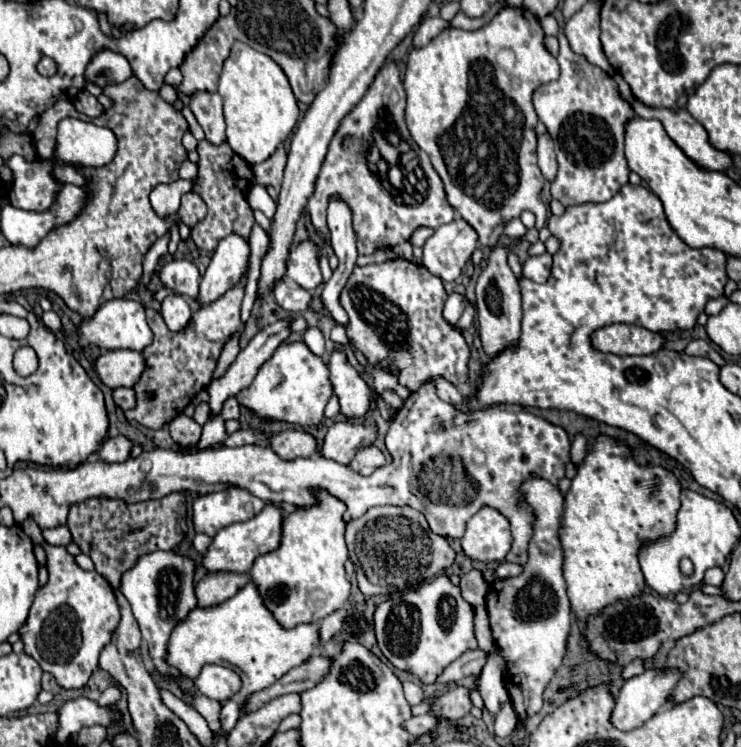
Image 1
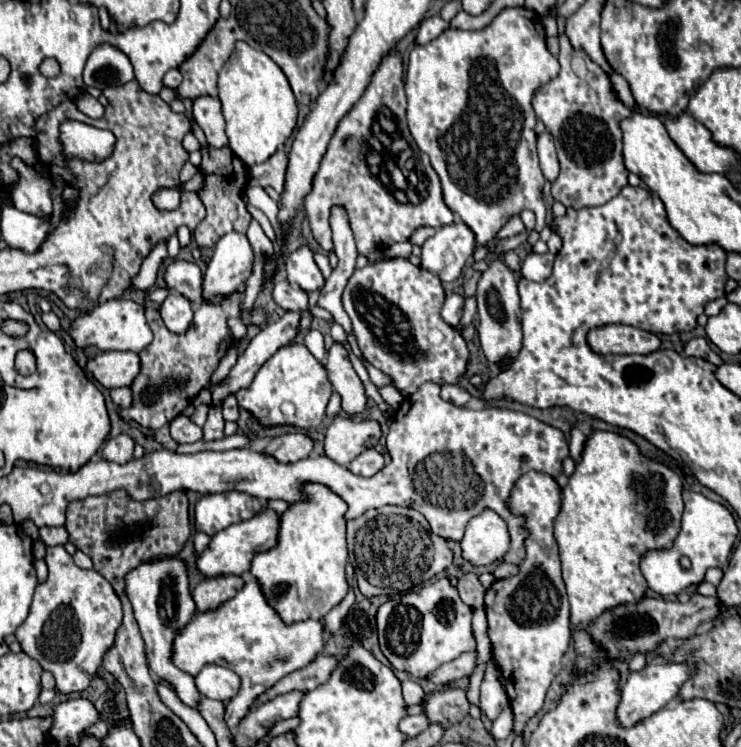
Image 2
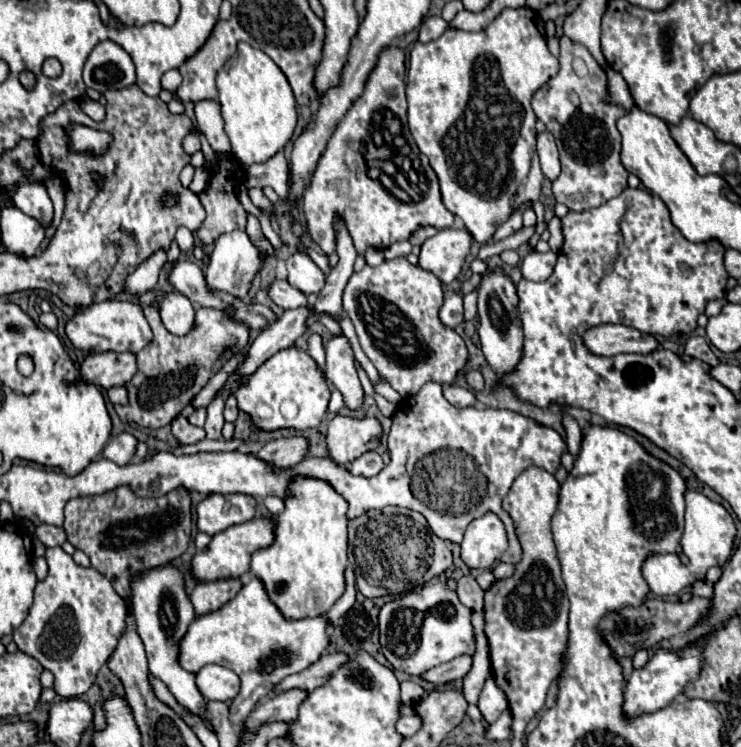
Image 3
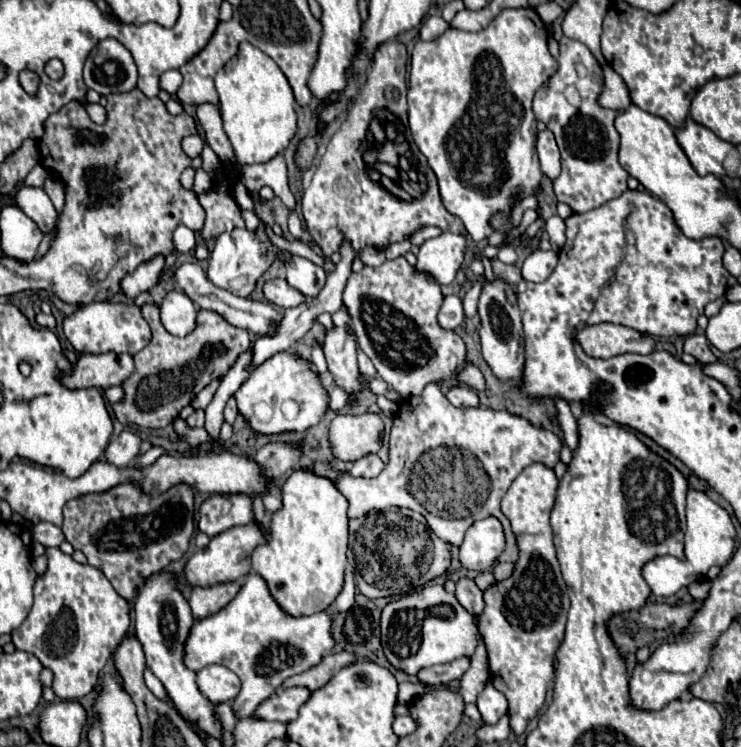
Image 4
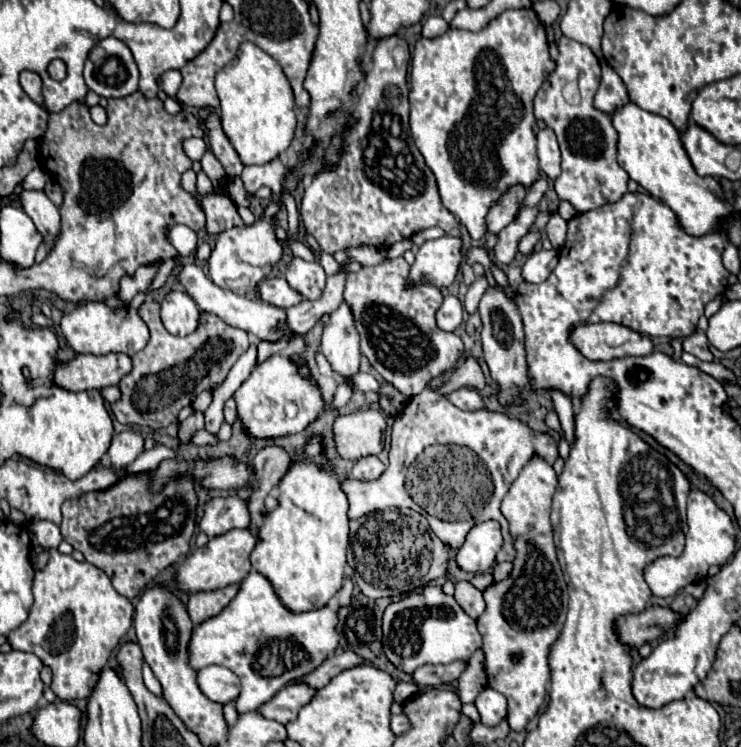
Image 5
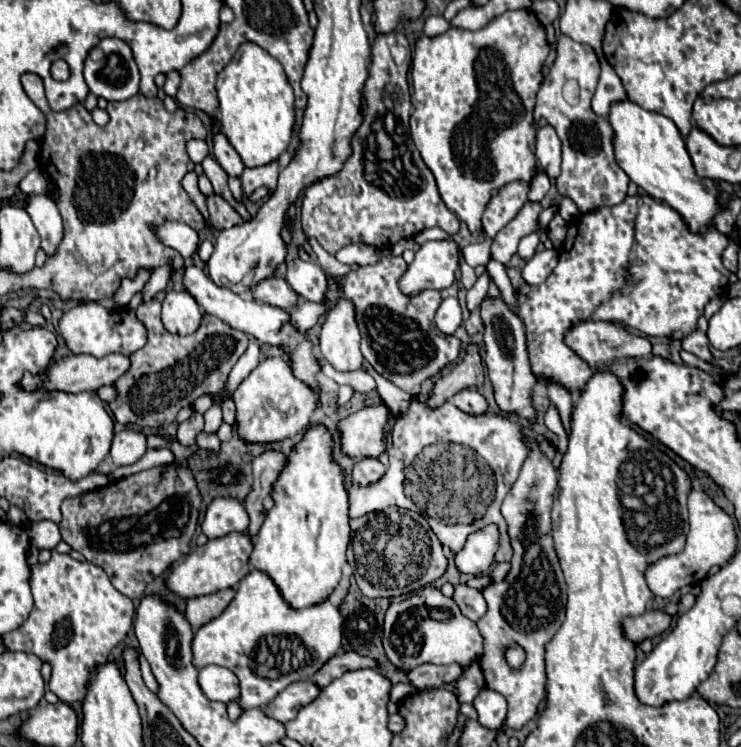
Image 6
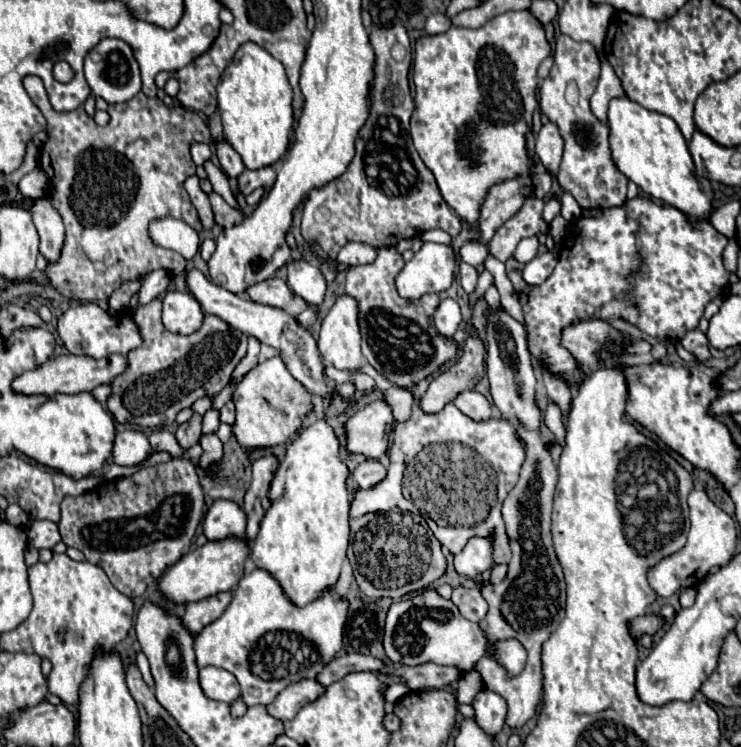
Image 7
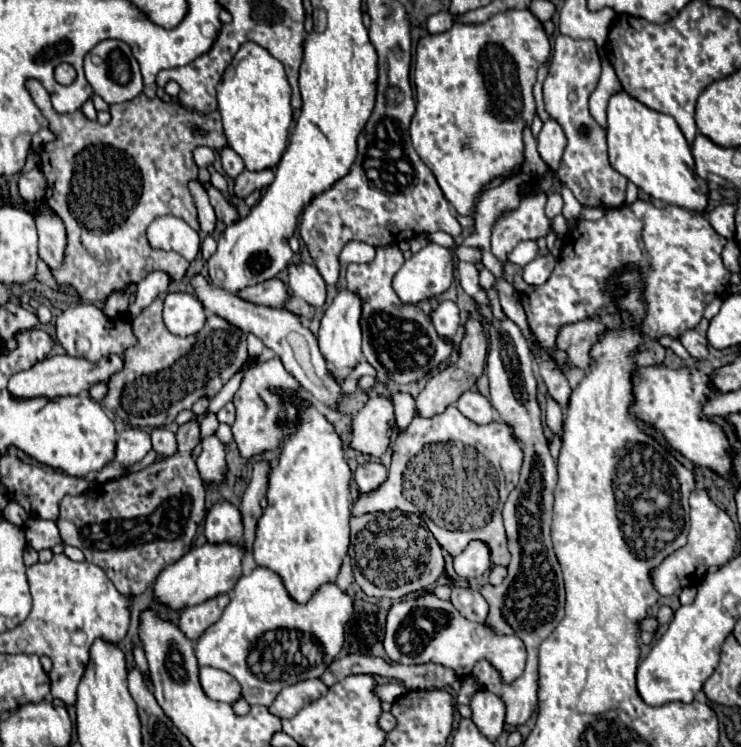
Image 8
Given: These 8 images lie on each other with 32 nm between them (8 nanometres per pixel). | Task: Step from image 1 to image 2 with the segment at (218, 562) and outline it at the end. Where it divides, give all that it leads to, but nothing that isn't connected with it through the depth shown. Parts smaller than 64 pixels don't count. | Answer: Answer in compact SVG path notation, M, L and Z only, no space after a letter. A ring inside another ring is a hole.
M264 508L264 512L256 514L252 520L232 524L224 530L220 530L210 546L198 556L198 568L204 576L220 576L220 574L244 574L250 570L252 556L256 552L266 552L268 548L276 546L276 536L280 528L280 516L272 508Z

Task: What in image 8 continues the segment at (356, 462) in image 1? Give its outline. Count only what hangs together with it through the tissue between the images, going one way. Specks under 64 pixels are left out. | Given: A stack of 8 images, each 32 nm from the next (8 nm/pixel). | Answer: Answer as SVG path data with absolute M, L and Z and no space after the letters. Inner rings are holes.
M364 462L354 472L354 480L360 492L372 492L386 480L386 476L388 476L388 470L380 462Z

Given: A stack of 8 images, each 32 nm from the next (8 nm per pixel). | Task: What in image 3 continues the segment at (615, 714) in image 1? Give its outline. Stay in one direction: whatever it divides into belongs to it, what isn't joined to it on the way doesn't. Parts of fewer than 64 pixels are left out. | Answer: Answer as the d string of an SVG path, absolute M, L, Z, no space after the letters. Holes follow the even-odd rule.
M688 646L684 650L658 650L644 668L634 670L624 686L624 718L652 714L668 706L690 680L696 680L702 670L702 646Z

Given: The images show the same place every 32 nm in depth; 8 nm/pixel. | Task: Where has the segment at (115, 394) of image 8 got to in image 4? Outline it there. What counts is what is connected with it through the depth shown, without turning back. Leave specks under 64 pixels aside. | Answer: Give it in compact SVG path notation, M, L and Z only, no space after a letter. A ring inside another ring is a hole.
M144 304L142 314L152 328L152 340L134 354L136 370L122 384L126 398L124 402L112 404L112 408L122 424L132 422L142 428L164 428L178 418L180 410L188 406L204 386L224 376L236 358L250 348L250 334L244 328L228 324L222 316L216 316L216 312L200 310L196 328L188 336L178 338L162 326L156 304Z

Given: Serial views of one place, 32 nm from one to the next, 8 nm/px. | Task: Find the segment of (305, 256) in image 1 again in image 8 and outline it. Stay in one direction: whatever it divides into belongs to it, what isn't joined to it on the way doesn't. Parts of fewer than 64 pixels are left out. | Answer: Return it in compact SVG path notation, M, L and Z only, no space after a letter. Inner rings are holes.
M290 264L288 286L292 296L306 300L314 308L320 308L326 300L326 284L314 264Z

